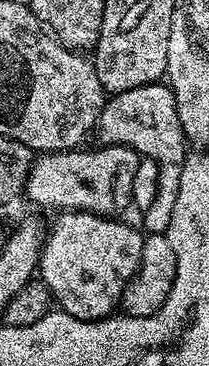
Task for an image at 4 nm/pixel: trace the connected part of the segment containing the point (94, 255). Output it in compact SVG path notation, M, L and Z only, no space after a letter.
M61 211L56 221L51 221L48 229L48 236L44 239L44 249L40 255L40 267L38 269L39 279L52 294L53 301L65 312L79 320L103 320L117 311L118 305L124 299L124 287L132 281L132 276L140 268L140 259L144 249L145 233L139 227L131 228L128 224L123 224L123 219L109 218L107 216L96 216L93 212Z

